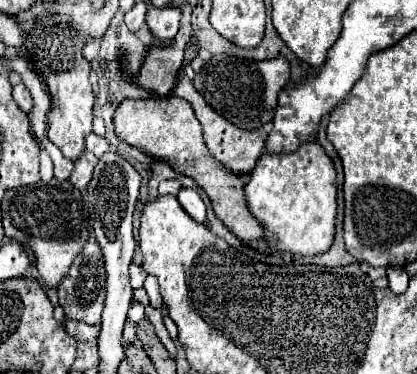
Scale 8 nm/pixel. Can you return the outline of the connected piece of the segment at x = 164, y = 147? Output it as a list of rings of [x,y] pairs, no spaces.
[[[172,94],[166,98],[128,98],[114,112],[114,128],[120,140],[136,146],[144,154],[162,160],[170,164],[176,172],[192,178],[212,200],[216,216],[238,240],[250,244],[256,238],[264,238],[258,220],[248,212],[242,178],[224,168],[216,158],[212,158],[202,138],[202,126],[194,116],[192,106],[184,98]]]

